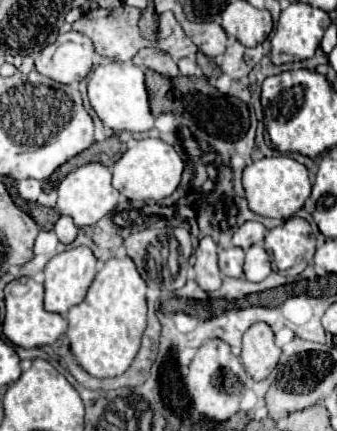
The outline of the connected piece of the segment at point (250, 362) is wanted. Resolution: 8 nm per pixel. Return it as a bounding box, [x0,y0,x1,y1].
[241,323,281,379]

